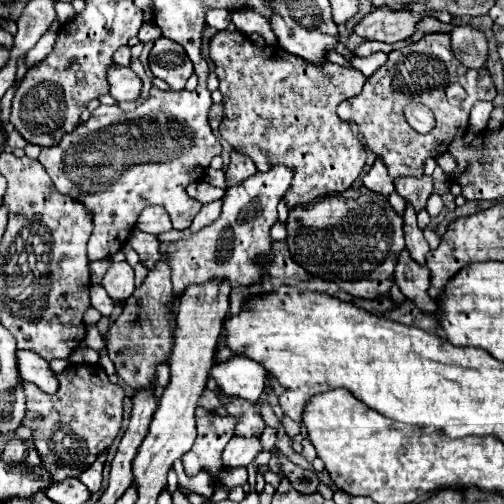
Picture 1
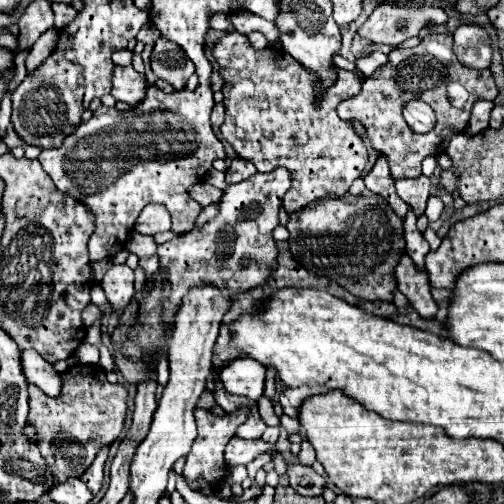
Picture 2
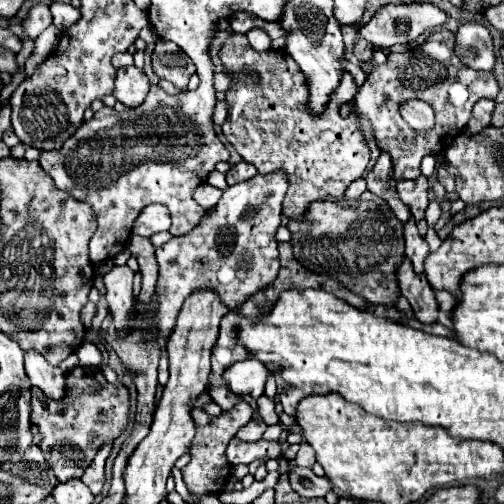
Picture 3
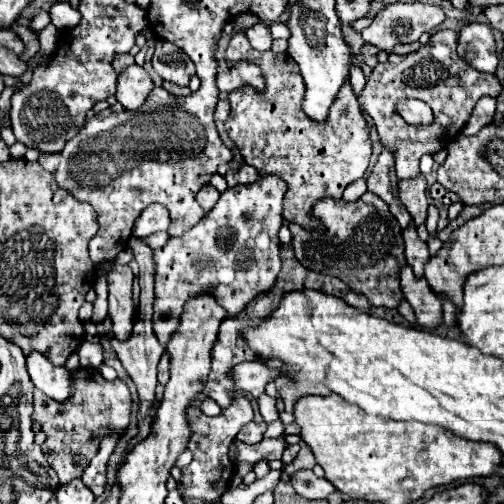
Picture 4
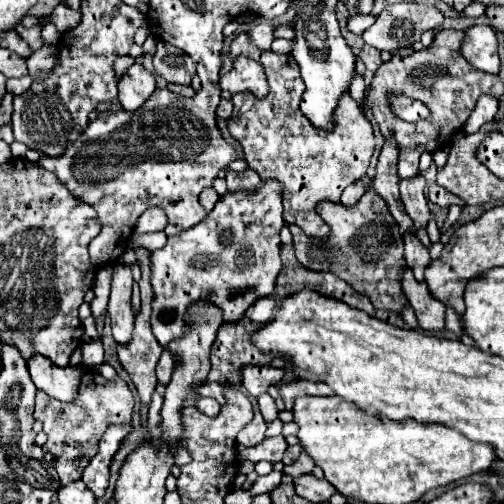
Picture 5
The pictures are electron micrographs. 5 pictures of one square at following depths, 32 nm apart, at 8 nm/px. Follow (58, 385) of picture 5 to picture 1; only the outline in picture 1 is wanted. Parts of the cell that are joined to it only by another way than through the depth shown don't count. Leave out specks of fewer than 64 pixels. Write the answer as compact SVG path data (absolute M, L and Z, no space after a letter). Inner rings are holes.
M18 350L18 360L20 360L20 376L26 382L36 384L46 394L56 394L58 378L42 356L30 350Z

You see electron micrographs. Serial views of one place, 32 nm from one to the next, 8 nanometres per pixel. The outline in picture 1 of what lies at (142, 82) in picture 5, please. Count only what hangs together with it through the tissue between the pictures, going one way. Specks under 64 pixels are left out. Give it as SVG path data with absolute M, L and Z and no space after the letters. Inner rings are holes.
M114 64L108 72L110 96L118 102L136 102L142 94L142 80L130 66Z

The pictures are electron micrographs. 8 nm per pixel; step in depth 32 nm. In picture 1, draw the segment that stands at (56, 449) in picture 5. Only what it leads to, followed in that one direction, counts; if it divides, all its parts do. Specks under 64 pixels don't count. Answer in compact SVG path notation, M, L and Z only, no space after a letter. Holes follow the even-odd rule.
M100 364L68 366L58 374L58 380L60 388L56 396L48 396L36 388L36 384L24 382L28 400L24 426L34 430L34 444L54 482L80 476L96 456L114 442L124 416L124 388L120 384L112 384Z

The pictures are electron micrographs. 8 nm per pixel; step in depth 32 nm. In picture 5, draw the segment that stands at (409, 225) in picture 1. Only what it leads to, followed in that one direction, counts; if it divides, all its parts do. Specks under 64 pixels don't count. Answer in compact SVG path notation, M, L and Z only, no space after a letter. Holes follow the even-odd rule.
M414 234L404 236L404 244L406 244L404 258L406 258L406 262L408 262L408 268L414 272L416 280L424 280L424 270L426 270L426 266L432 262L428 250L420 244L420 240L418 240Z

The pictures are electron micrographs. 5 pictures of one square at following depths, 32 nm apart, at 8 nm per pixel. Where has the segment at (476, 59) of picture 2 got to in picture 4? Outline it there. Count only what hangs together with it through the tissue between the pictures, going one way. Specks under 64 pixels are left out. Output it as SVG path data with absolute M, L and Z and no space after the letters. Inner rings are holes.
M468 24L460 30L458 54L480 72L496 72L498 56L492 28L486 24Z

